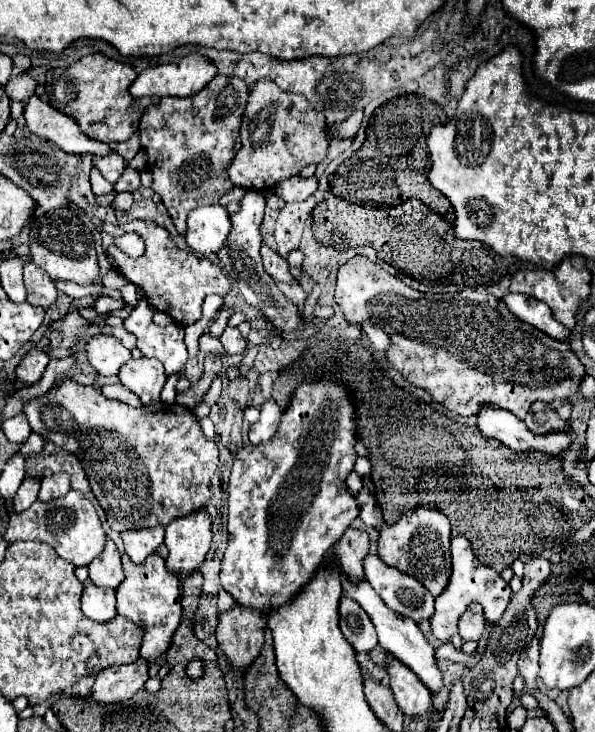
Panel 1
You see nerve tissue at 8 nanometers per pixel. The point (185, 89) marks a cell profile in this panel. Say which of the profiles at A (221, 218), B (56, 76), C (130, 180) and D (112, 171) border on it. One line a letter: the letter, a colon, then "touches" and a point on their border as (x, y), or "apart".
A: apart
B: touches (129, 88)
C: apart
D: apart

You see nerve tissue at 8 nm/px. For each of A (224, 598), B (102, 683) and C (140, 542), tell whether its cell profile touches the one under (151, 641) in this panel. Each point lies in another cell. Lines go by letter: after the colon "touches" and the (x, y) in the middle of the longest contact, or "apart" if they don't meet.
A: apart
B: touches (145, 659)
C: touches (136, 563)

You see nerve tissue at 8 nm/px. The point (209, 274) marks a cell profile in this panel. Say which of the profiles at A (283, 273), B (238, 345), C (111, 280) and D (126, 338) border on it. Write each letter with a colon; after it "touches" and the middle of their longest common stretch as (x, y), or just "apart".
A: apart
B: apart
C: touches (122, 274)
D: apart

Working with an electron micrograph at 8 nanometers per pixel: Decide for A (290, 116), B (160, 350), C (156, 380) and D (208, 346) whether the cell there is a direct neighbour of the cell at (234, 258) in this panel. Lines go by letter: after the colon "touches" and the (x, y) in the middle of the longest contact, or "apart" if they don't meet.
A: touches (256, 190)
B: apart
C: apart
D: apart

